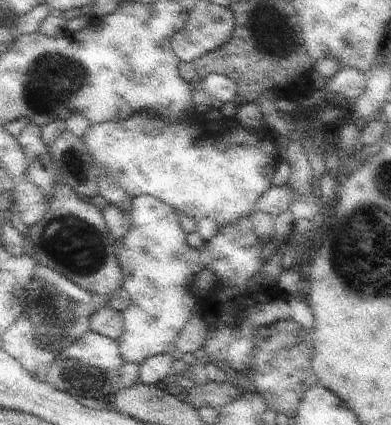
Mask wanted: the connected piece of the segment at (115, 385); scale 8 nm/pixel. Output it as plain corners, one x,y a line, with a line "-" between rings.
90,330
55,358
47,382
78,399
91,397
107,401
123,388
122,368
126,362
118,341

